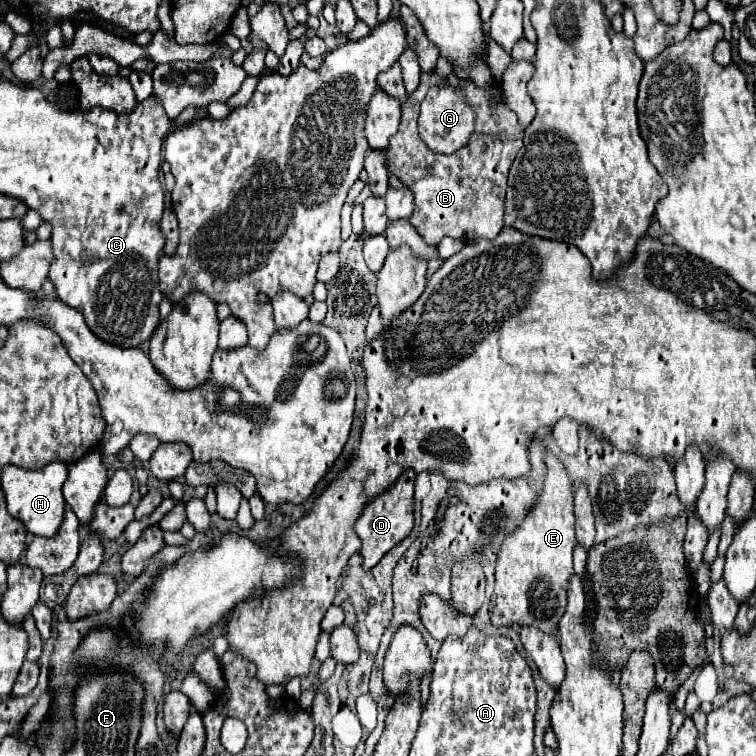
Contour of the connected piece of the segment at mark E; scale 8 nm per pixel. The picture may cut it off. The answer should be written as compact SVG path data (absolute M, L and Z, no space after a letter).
M546 457L548 473L544 491L528 513L524 523L506 537L500 547L496 563L496 585L490 603L490 621L494 627L538 627L544 633L556 631L568 599L568 583L572 569L574 537L574 487L566 475L562 463L554 457Z

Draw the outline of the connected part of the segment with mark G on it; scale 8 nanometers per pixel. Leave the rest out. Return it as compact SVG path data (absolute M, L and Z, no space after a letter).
M432 87L420 105L418 129L420 129L422 141L434 153L454 153L468 143L468 137L474 131L474 113L464 103L464 97L458 91L450 87L438 87L438 89Z

